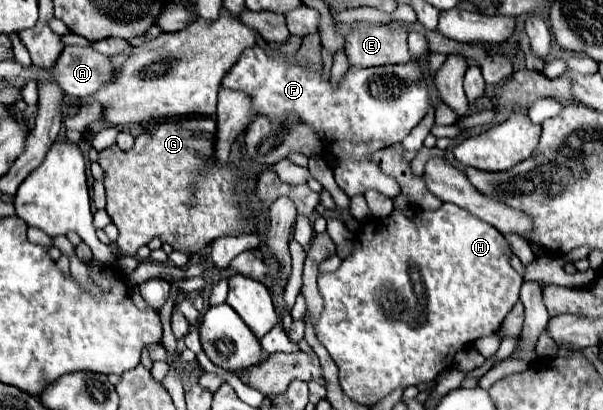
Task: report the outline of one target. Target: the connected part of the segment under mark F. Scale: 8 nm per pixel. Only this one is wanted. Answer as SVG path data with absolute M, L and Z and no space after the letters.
M259 46L241 54L237 66L233 66L229 74L225 74L221 86L251 94L257 114L283 118L285 112L297 112L299 118L313 126L323 138L325 152L337 154L339 164L333 168L333 172L339 188L349 198L363 196L367 190L377 190L387 198L401 194L397 180L381 172L369 160L369 154L401 142L433 106L431 92L427 88L419 62L377 68L349 68L339 86L331 88L329 82L321 80L321 74L273 58Z

